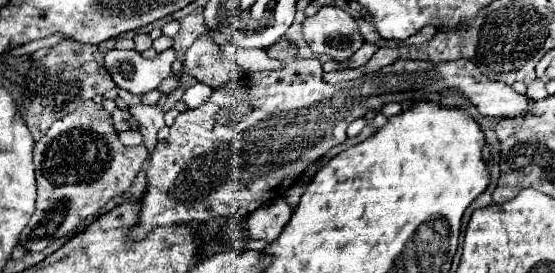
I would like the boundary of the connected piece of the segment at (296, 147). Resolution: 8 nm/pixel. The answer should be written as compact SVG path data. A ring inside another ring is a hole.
M282 37L282 39L278 39L278 43L274 43L268 51L268 57L270 59L278 59L278 61L282 61L284 63L284 67L282 69L274 69L274 71L258 71L258 73L252 73L250 77L248 77L248 87L244 87L244 89L236 89L236 91L232 91L230 89L230 83L226 83L226 85L220 85L220 87L216 87L214 89L214 93L210 95L210 99L202 105L202 107L198 107L198 109L194 109L194 111L184 111L184 113L180 113L178 117L176 117L176 121L174 121L174 125L170 127L170 135L168 135L168 139L166 141L158 141L156 143L156 149L154 149L154 153L152 153L152 157L150 157L150 165L148 165L148 189L146 189L146 195L144 195L144 199L142 199L142 211L140 211L140 221L138 221L138 225L132 229L132 233L130 233L130 237L132 239L142 239L152 227L156 227L156 225L174 225L174 223L188 223L188 221L210 221L210 219L214 219L214 217L218 217L218 215L222 215L222 217L242 217L242 215L250 215L250 213L254 213L258 207L262 207L262 205L266 205L266 203L270 203L270 201L274 201L274 199L278 199L278 197L284 197L284 193L306 173L306 169L316 161L316 159L320 159L326 151L330 151L332 147L336 147L336 145L342 145L344 141L346 141L346 125L350 125L354 119L358 119L358 117L362 117L362 115L366 115L370 109L380 109L384 103L388 103L388 101L404 101L404 99L418 99L420 97L420 91L428 91L428 93L432 93L432 91L442 91L442 89L460 89L476 107L478 107L478 111L480 111L480 115L488 115L488 117L500 117L500 119L514 119L514 117L518 117L518 115L526 115L534 105L536 105L536 101L534 99L530 99L528 95L520 95L520 93L516 93L512 87L508 87L508 85L504 85L504 83L496 83L496 81L490 81L470 59L458 59L458 61L448 61L448 63L430 63L430 61L410 61L410 59L398 59L396 63L392 63L390 67L382 67L380 71L376 71L376 73L368 73L368 75L362 75L362 77L358 77L358 79L352 79L352 81L342 81L342 83L328 83L328 81L324 81L324 71L322 71L322 61L318 61L318 59L300 59L298 57L298 47L290 41L290 39L286 39L286 37ZM240 101L248 101L248 103L252 103L252 107L254 107L254 111L248 115L248 117L244 117L242 121L236 121L234 125L228 125L228 127L222 127L222 125L216 125L214 123L214 117L216 117L216 113L222 109L222 107L226 107L226 105L236 105L236 103L240 103Z

